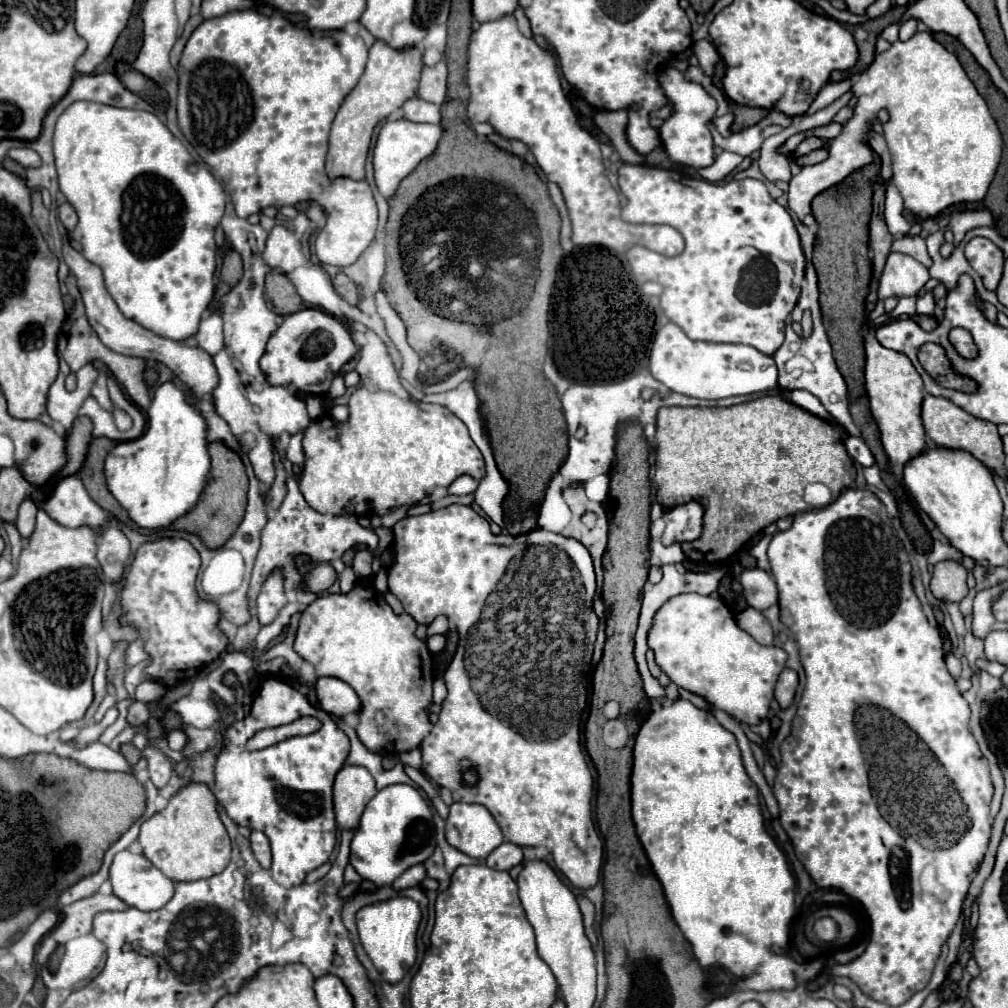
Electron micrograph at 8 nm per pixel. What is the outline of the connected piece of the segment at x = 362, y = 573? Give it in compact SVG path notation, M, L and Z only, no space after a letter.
M366 549L358 551L356 557L354 557L352 569L354 569L354 573L356 573L360 579L362 579L362 577L370 577L370 573L372 573L372 553L366 551Z

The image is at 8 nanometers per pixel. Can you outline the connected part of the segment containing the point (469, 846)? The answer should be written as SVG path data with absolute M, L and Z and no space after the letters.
M452 803L446 819L446 841L474 859L486 859L504 843L504 835L486 807L478 803Z

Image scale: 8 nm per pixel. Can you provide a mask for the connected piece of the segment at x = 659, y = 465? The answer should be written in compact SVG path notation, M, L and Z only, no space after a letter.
M764 395L732 407L662 407L656 417L654 435L652 481L656 485L656 501L664 511L690 503L692 499L704 507L702 535L692 543L682 543L684 555L690 561L700 555L710 563L732 557L766 525L808 511L804 487L810 483L824 483L832 495L838 497L838 493L856 479L856 469L850 469L852 459L848 459L844 437L846 431L842 427L810 415L780 395Z

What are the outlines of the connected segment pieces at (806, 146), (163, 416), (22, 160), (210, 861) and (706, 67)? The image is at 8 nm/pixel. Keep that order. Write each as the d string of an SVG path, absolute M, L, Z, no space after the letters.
M808 137L808 139L804 139L804 141L798 145L798 149L794 151L794 157L806 155L806 153L810 153L810 151L814 151L814 149L820 149L820 147L822 147L822 139L818 139L818 137Z
M174 381L158 385L146 417L148 429L144 435L136 441L118 443L106 457L104 473L110 493L138 527L162 529L186 515L198 503L208 483L208 425Z
M18 147L18 149L10 149L8 157L14 159L16 163L20 163L22 167L40 167L40 157L36 151L28 149L28 147Z
M194 783L194 785L182 787L168 801L168 807L164 811L158 811L156 815L152 815L148 821L142 823L138 843L142 845L144 857L172 881L198 881L198 879L206 879L206 877L212 877L212 875L224 871L226 865L230 863L230 837L218 817L216 803L218 801L216 801L214 793L204 783Z
M696 41L696 57L700 61L704 75L714 75L714 65L720 59L720 53L710 41Z

